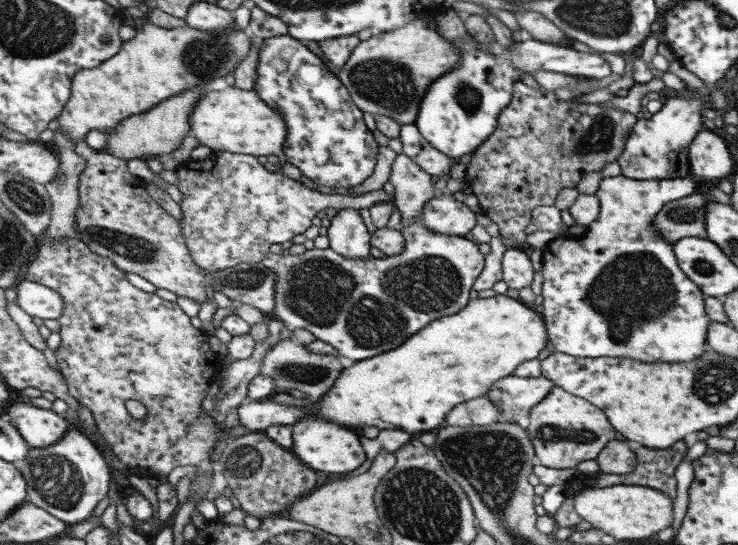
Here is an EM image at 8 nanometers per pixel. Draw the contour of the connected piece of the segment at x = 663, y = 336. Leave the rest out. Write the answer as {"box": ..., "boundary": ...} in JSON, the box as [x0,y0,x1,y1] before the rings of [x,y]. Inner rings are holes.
{"box":[540,175,709,362],"boundary":[[[617,175],[607,178],[602,178],[599,181],[599,186],[594,192],[598,198],[598,217],[588,224],[585,233],[577,237],[570,237],[568,234],[563,234],[553,241],[550,241],[542,248],[542,263],[541,274],[543,281],[541,283],[542,310],[540,314],[546,328],[546,337],[551,343],[554,350],[562,352],[569,356],[583,357],[584,359],[599,359],[602,357],[619,357],[627,356],[639,362],[685,362],[685,360],[693,360],[702,355],[705,345],[705,333],[709,324],[709,317],[704,311],[705,295],[699,290],[696,284],[693,284],[684,272],[677,266],[674,252],[672,251],[672,243],[667,242],[662,238],[651,221],[654,214],[665,204],[672,200],[677,200],[689,196],[695,192],[697,185],[688,177],[669,178],[669,179],[653,179],[653,180],[633,180],[626,176]]]}

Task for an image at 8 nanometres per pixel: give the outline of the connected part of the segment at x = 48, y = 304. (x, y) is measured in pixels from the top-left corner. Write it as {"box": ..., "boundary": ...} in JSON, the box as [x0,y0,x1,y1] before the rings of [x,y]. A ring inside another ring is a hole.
{"box":[13,279,62,320],"boundary":[[[19,279],[13,288],[17,306],[30,317],[55,320],[60,315],[62,300],[54,290],[25,279]]]}

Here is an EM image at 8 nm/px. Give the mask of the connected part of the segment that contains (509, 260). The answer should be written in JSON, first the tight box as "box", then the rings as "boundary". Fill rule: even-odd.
{"box":[500,248,533,290],"boundary":[[[517,248],[505,249],[500,260],[502,277],[508,288],[519,290],[529,286],[533,278],[533,266],[529,257]]]}

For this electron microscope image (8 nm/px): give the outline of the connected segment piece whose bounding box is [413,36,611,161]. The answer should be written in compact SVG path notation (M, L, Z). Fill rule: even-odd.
M524 36L521 41L511 43L508 47L501 46L495 39L489 43L479 43L473 37L467 37L463 40L453 39L450 40L450 43L460 50L458 65L429 83L419 103L418 113L413 123L419 134L433 148L454 161L457 161L464 154L473 153L494 131L498 114L511 100L514 84L518 82L523 72L531 75L536 70L546 70L547 72L560 72L561 74L585 79L603 78L603 76L611 73L607 62L599 57L597 53L580 52L572 48L544 43L527 36Z

